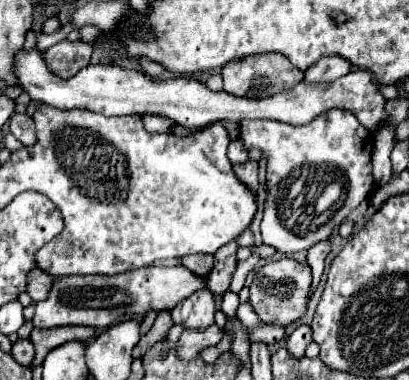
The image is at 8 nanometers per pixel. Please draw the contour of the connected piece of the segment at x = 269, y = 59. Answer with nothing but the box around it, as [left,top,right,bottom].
[222,52,304,98]

